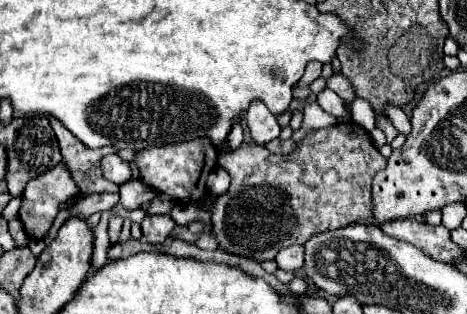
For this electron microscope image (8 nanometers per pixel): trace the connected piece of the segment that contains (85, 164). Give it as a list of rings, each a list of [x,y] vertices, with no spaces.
[[[50,117],[50,123],[52,123],[52,129],[54,129],[56,139],[60,143],[62,163],[66,165],[72,181],[78,187],[78,195],[74,199],[62,203],[60,211],[64,211],[66,207],[72,207],[84,195],[118,193],[118,185],[106,181],[102,177],[102,171],[100,171],[100,159],[108,153],[116,153],[116,149],[114,147],[102,147],[102,149],[84,147],[84,143],[80,143],[80,139],[76,139],[66,127],[60,127],[60,123],[56,123],[56,119]]]

